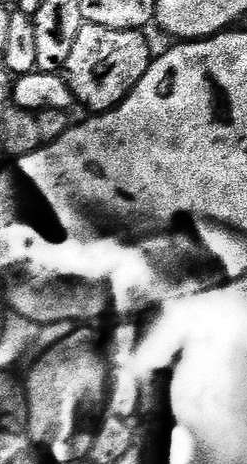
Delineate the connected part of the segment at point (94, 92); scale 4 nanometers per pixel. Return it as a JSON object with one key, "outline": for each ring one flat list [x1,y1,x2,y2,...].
{"outline":[[86,22,79,30,79,38,75,38,75,47,71,49,63,69,74,97,97,114,122,104,155,59,155,52,149,49,149,40,145,35,144,31,136,28,115,30,111,26]]}

